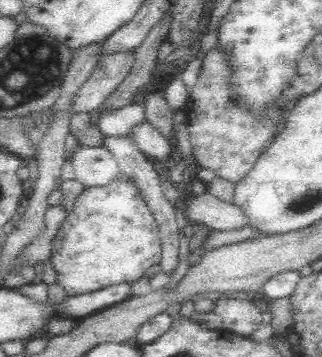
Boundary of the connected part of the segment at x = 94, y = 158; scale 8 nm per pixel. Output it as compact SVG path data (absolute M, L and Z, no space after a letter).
M96 146L81 147L71 159L74 179L87 187L103 187L113 184L121 174L118 162L107 148Z

